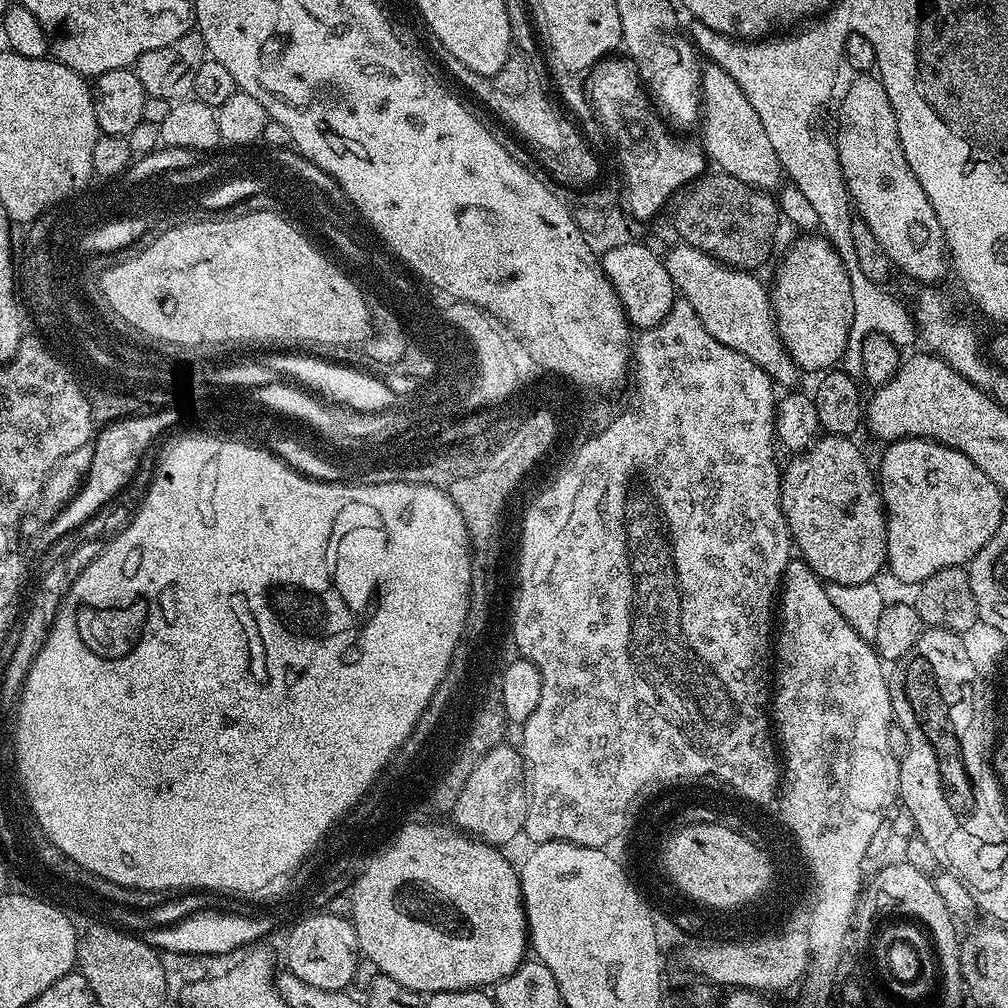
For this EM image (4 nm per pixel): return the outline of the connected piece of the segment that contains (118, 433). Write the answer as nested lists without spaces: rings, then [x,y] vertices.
[[[156,410],[151,413],[153,416],[150,418],[146,418],[147,415],[144,414],[131,415],[122,420],[113,420],[112,423],[103,425],[95,433],[94,443],[92,444],[92,457],[90,458],[90,470],[84,475],[84,483],[77,488],[72,499],[64,505],[68,509],[68,520],[57,520],[53,516],[43,521],[45,524],[37,530],[36,537],[32,540],[32,548],[36,554],[48,552],[44,544],[52,548],[48,540],[52,540],[55,545],[59,545],[65,539],[60,532],[63,532],[66,538],[71,537],[72,534],[68,531],[68,528],[74,534],[79,533],[84,528],[80,520],[88,524],[84,516],[92,520],[93,518],[88,515],[88,512],[92,513],[92,508],[100,512],[100,509],[96,506],[96,504],[100,506],[100,500],[105,500],[107,505],[111,505],[116,500],[112,492],[120,496],[116,488],[119,488],[123,493],[129,487],[128,483],[135,478],[136,471],[139,470],[140,463],[143,462],[144,455],[147,454],[152,440],[159,438],[164,427],[172,428],[175,426],[176,416],[174,412],[172,410]]]

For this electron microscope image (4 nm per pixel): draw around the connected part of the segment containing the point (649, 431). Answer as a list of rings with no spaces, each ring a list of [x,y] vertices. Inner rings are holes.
[[[683,298],[677,299],[670,312],[656,326],[648,328],[648,336],[644,336],[644,340],[641,340],[640,346],[635,348],[635,350],[637,350],[637,359],[639,360],[639,368],[637,369],[639,391],[637,394],[634,394],[632,411],[622,416],[619,423],[612,424],[612,428],[608,432],[604,432],[604,436],[600,436],[600,440],[592,440],[592,444],[588,444],[588,448],[584,448],[584,452],[580,452],[580,456],[576,456],[576,464],[572,464],[572,468],[568,468],[568,476],[564,476],[564,480],[560,480],[560,484],[556,484],[556,488],[552,488],[552,492],[548,492],[548,496],[539,499],[539,504],[536,504],[536,508],[532,508],[528,512],[524,544],[532,542],[532,540],[536,544],[544,544],[544,550],[548,550],[546,556],[544,556],[546,566],[550,564],[548,572],[556,572],[556,574],[550,574],[550,576],[558,578],[558,580],[554,580],[554,582],[558,582],[554,586],[558,586],[558,590],[560,590],[560,594],[556,594],[556,592],[550,594],[550,600],[552,600],[550,604],[554,604],[554,600],[556,600],[558,606],[548,606],[544,614],[534,614],[536,616],[534,620],[530,618],[530,632],[532,630],[536,632],[536,634],[530,634],[530,642],[524,642],[524,638],[528,634],[518,634],[521,648],[528,652],[528,656],[539,661],[540,667],[544,670],[545,677],[542,680],[542,698],[538,698],[538,708],[534,710],[534,714],[530,714],[528,720],[523,721],[524,737],[518,743],[518,748],[523,753],[524,765],[527,768],[527,797],[529,804],[529,812],[526,814],[522,832],[525,837],[528,835],[532,842],[536,844],[565,840],[578,846],[607,849],[608,846],[604,843],[604,840],[616,842],[621,839],[623,828],[631,823],[632,814],[636,811],[637,804],[640,804],[644,796],[647,796],[650,792],[655,792],[661,784],[676,780],[676,777],[694,776],[702,772],[708,772],[716,780],[721,776],[725,776],[728,777],[728,780],[735,781],[736,788],[743,789],[747,796],[751,796],[752,799],[756,800],[767,800],[768,796],[771,795],[772,786],[775,784],[772,752],[777,745],[774,743],[774,728],[770,723],[770,693],[774,688],[774,605],[777,603],[782,577],[794,545],[792,536],[788,532],[788,523],[782,514],[782,506],[780,505],[780,477],[782,475],[782,468],[779,463],[776,465],[777,445],[774,443],[774,425],[776,422],[776,401],[778,396],[777,393],[772,393],[774,381],[766,374],[766,370],[762,370],[762,366],[750,362],[750,358],[746,358],[746,354],[738,354],[738,350],[730,350],[730,346],[722,346],[722,342],[718,342],[718,338],[710,338],[710,334],[706,334],[706,330],[702,326],[698,314],[694,314],[694,310],[688,305],[687,300]],[[574,508],[578,510],[574,516],[578,516],[578,518],[580,516],[590,516],[590,526],[588,528],[586,526],[574,526],[574,538],[570,538],[572,536],[572,526],[568,526],[568,522],[562,524],[562,520],[572,516]]]

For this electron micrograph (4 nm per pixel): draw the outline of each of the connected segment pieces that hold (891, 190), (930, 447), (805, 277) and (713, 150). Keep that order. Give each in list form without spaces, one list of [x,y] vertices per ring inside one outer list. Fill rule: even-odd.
[[[860,74],[852,79],[856,80],[849,82],[840,100],[840,109],[836,112],[834,143],[855,215],[864,221],[882,250],[886,250],[889,265],[893,269],[901,268],[910,279],[917,280],[917,285],[939,285],[939,280],[950,272],[948,243],[944,241],[938,214],[934,214],[934,206],[930,206],[930,198],[926,198],[926,190],[922,190],[918,178],[914,178],[914,170],[910,170],[910,162],[906,162],[906,154],[902,154],[898,122],[894,118],[890,98],[886,98],[884,85],[875,75]]]
[[[915,436],[894,440],[880,456],[878,487],[888,522],[887,571],[904,584],[919,586],[943,568],[958,568],[994,538],[1002,518],[1005,493],[966,454]]]
[[[808,234],[804,240],[796,240],[788,248],[788,253],[780,260],[780,265],[776,268],[776,277],[773,278],[772,284],[770,280],[770,297],[772,300],[772,317],[776,320],[776,332],[780,336],[780,341],[784,343],[784,349],[790,354],[790,358],[805,373],[816,372],[823,373],[825,370],[832,370],[837,367],[844,359],[844,352],[848,349],[848,335],[850,334],[850,326],[854,318],[854,298],[850,298],[850,278],[846,266],[842,262],[842,258],[832,249],[832,243],[820,234]]]
[[[709,63],[701,71],[703,86],[703,104],[700,121],[702,138],[700,138],[705,155],[721,167],[725,175],[738,178],[753,188],[760,188],[770,192],[777,189],[783,179],[783,168],[778,162],[778,156],[774,153],[774,146],[766,135],[766,130],[759,121],[754,106],[742,93],[726,70],[722,70],[717,64]]]

